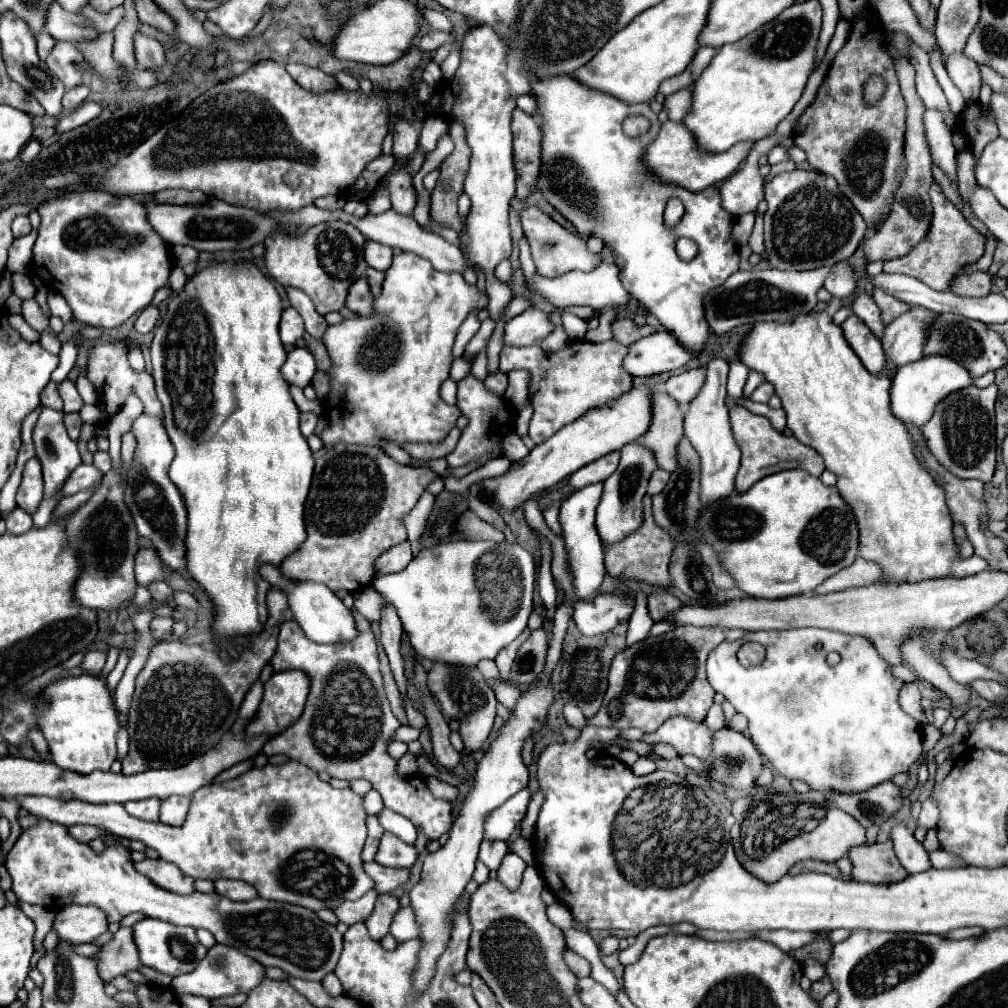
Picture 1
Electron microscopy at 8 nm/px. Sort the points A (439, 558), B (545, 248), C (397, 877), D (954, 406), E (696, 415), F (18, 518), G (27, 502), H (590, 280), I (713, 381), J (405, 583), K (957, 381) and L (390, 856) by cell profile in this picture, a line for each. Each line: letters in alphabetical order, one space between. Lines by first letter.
A J
B
C
D
E I
F
G
H
K
L

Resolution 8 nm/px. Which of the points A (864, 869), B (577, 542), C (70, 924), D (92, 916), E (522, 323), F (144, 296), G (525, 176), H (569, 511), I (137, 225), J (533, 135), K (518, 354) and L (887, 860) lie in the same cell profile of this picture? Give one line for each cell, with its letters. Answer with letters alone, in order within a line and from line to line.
A L
B H
C D
E
F I
G J
K

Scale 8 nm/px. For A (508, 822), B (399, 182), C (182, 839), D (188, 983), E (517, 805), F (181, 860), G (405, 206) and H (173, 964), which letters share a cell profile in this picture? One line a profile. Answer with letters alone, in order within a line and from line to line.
A E
B G
C F
D
H

